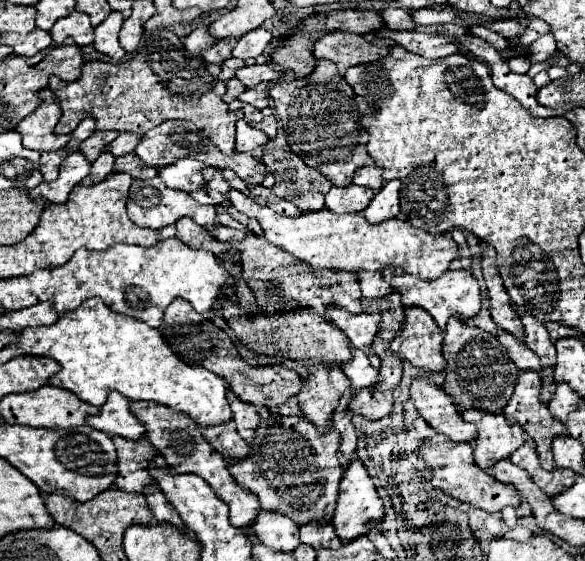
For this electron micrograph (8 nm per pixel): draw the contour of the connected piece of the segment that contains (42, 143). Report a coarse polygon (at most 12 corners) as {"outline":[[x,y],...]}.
{"outline":[[49,89],[17,131],[23,147],[57,151],[69,137],[53,133],[61,113]]}

